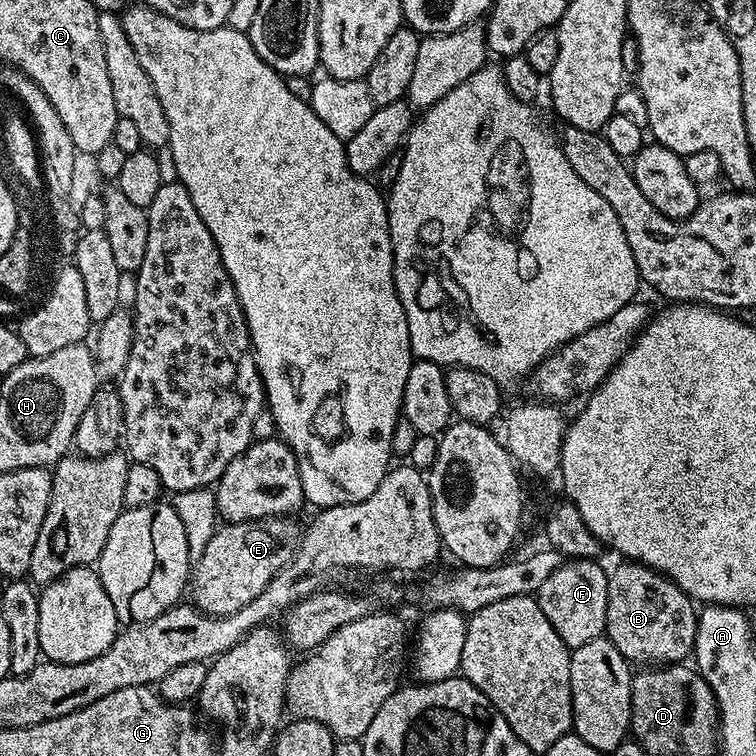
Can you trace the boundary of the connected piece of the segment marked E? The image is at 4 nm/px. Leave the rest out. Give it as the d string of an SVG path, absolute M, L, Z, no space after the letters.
M274 516L271 520L247 520L245 524L228 522L217 527L216 533L202 553L201 560L194 564L194 571L190 576L191 603L208 616L229 616L242 610L242 606L246 606L254 598L258 598L258 594L266 590L274 574L278 574L278 570L289 564L296 554L296 549L300 547L302 528L294 521L295 519L287 516Z

